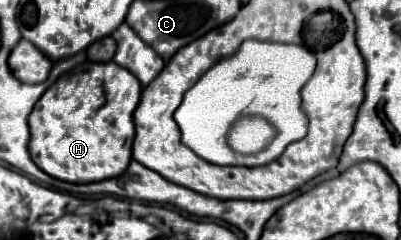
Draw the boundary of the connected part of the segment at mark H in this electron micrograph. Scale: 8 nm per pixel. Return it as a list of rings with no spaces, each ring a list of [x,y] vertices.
[[[83,62],[53,82],[29,114],[29,154],[53,178],[87,184],[117,178],[131,160],[133,112],[143,86],[115,62]]]

